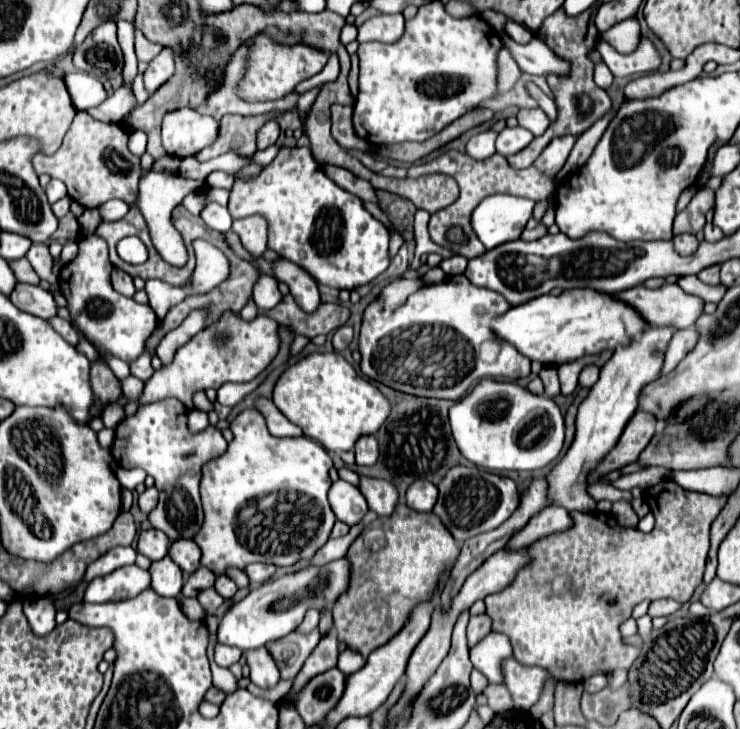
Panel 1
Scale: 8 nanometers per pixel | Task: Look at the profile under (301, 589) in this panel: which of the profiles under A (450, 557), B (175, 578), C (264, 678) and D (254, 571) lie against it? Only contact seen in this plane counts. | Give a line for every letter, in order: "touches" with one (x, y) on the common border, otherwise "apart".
A: touches (348, 581)
B: apart
C: touches (254, 649)
D: touches (265, 581)

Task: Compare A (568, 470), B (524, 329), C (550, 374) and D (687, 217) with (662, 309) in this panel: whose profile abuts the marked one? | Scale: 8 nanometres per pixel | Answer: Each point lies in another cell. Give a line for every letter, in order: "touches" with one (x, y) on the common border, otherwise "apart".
A: touches (663, 326)
B: touches (632, 309)
C: apart
D: apart

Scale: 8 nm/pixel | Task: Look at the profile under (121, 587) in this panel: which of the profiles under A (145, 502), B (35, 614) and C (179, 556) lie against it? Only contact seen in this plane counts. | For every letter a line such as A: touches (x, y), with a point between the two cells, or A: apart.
A: apart
B: apart
C: apart

